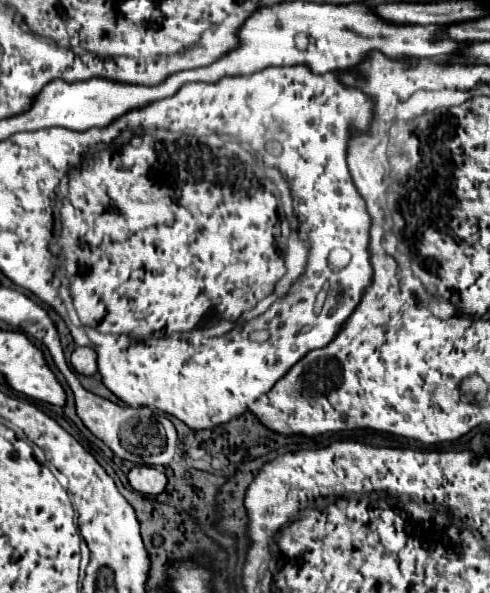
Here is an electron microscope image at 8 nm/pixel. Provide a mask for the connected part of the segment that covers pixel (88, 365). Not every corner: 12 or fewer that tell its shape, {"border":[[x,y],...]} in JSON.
{"border":[[90,346],[72,352],[78,374],[96,372],[96,352]]}

